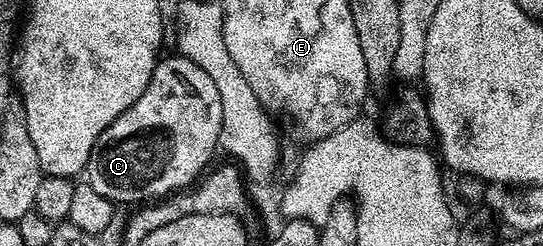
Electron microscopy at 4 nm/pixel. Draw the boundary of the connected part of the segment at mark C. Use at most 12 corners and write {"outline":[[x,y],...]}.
{"outline":[[163,56],[104,127],[85,184],[134,207],[211,164],[220,91]]}

